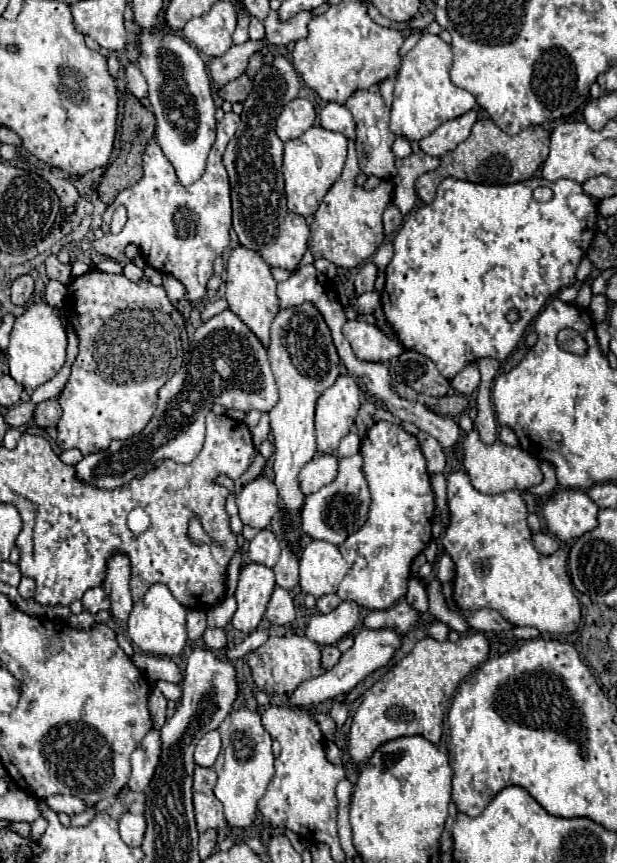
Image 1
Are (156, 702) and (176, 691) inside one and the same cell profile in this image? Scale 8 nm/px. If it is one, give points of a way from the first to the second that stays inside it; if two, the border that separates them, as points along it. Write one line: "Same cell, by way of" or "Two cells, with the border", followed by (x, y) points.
Two cells, with the border (156, 684), (157, 687), (161, 689), (162, 694), (164, 694), (164, 696), (167, 698), (167, 701)

